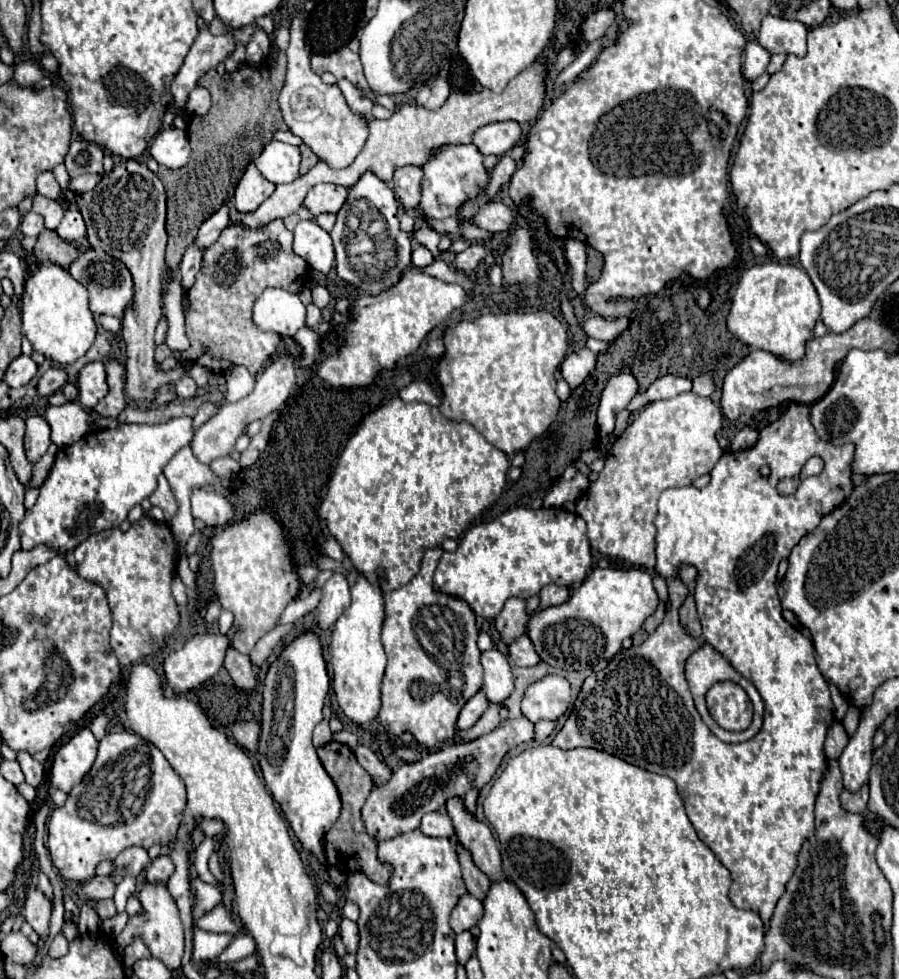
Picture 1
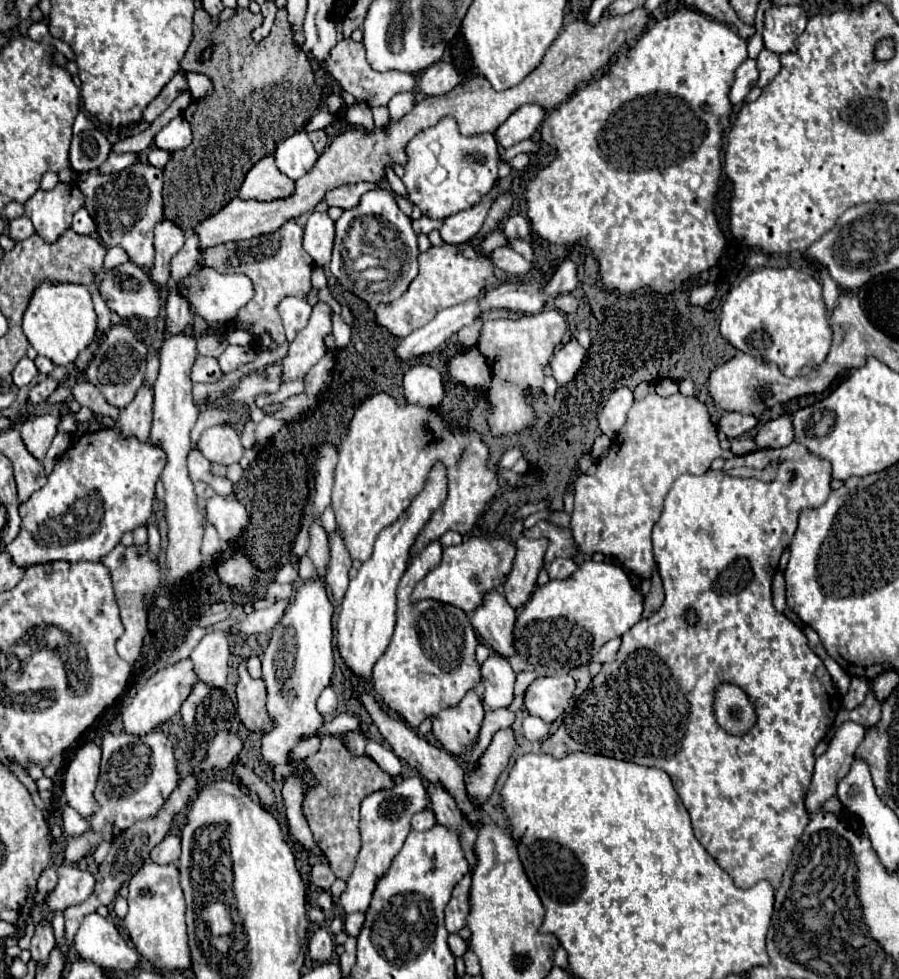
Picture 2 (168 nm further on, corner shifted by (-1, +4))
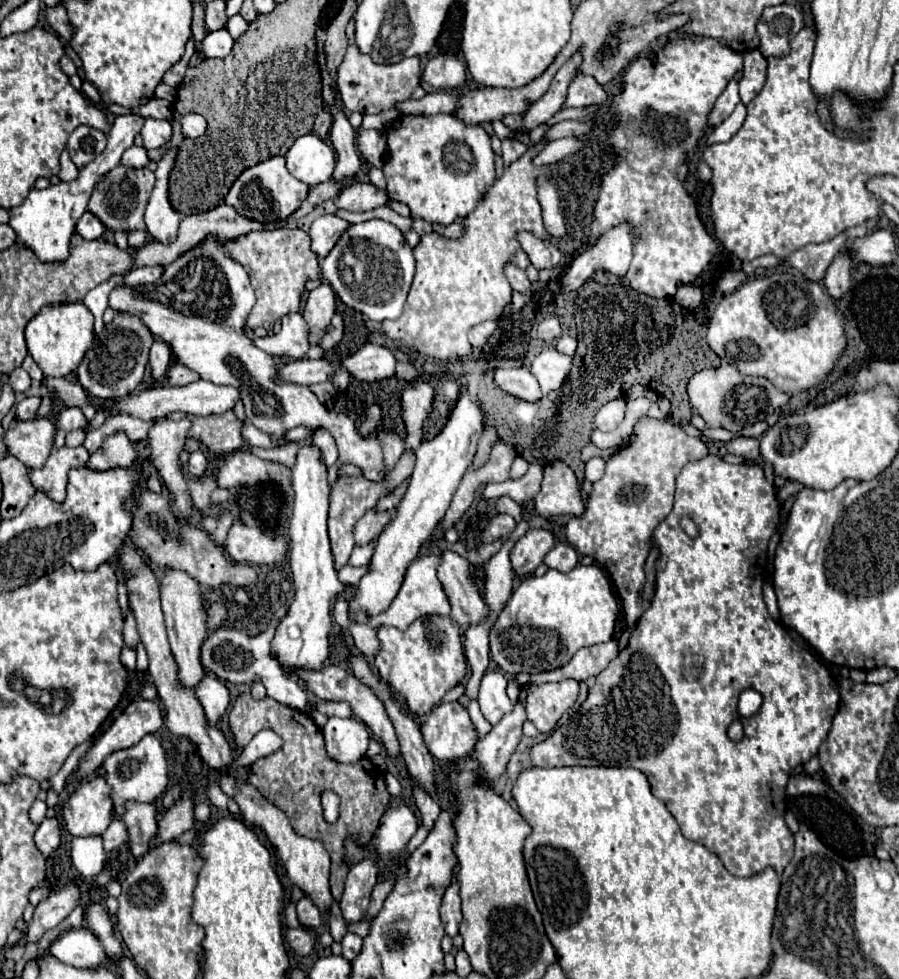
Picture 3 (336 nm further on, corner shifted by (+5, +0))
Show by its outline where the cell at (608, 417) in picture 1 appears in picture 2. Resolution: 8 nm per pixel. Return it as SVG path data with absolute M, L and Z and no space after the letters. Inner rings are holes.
M617 388L609 396L603 410L598 413L598 425L605 436L609 436L611 440L615 439L619 428L625 424L631 404L633 404L633 392L629 388Z

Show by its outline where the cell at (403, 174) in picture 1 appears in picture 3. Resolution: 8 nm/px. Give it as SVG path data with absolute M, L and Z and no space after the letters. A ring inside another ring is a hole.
M361 130L357 134L357 150L361 154L361 158L371 164L371 166L377 166L381 168L385 164L385 158L387 158L387 140L383 136L383 132L379 130Z

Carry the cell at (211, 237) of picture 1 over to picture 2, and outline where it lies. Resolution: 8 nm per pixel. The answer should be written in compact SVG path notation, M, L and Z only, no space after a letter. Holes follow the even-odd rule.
M187 234L185 246L171 260L171 280L189 276L189 272L193 272L193 268L197 268L199 254L201 254L201 246L197 240L197 234Z

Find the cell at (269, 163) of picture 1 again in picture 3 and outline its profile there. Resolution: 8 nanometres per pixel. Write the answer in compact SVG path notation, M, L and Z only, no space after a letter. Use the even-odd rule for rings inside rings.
M315 134L297 138L285 158L289 172L309 186L331 180L331 174L335 170L333 148Z

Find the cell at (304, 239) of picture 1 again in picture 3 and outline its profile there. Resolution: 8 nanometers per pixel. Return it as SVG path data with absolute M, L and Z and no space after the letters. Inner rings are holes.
M321 216L313 222L309 236L313 238L311 250L317 252L319 258L325 258L331 248L337 244L339 236L349 228L351 224L347 220L341 220L339 216Z

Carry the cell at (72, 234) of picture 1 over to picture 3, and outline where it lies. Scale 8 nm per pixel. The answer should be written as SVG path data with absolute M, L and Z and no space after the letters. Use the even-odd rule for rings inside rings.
M85 212L77 222L77 234L81 234L85 240L99 240L105 234L105 226L95 214Z

